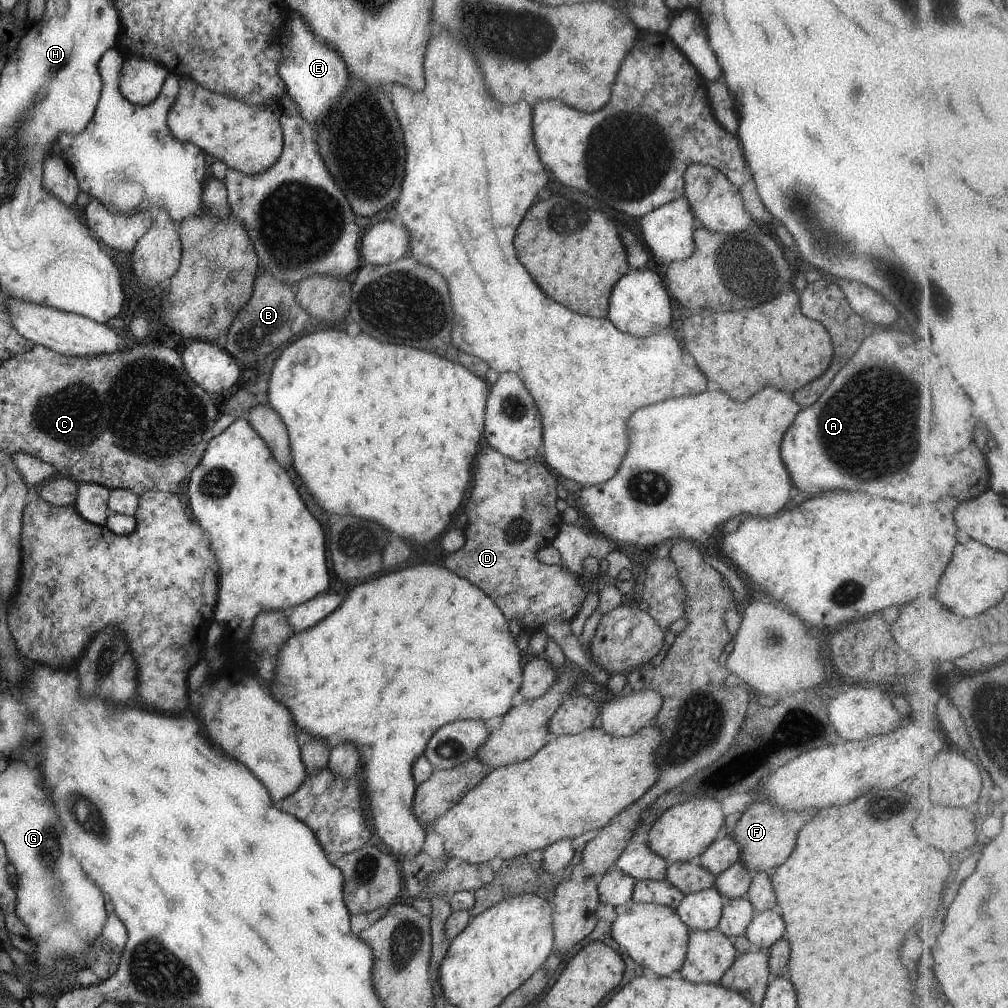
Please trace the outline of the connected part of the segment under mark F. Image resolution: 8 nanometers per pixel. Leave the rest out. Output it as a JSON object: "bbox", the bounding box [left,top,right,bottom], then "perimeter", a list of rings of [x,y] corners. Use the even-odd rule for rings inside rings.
{"bbox":[732,801,816,874],"perimeter":[[[753,801],[741,813],[733,828],[732,839],[739,847],[739,862],[752,874],[770,873],[791,854],[799,829],[816,810],[782,811],[766,801]]]}

